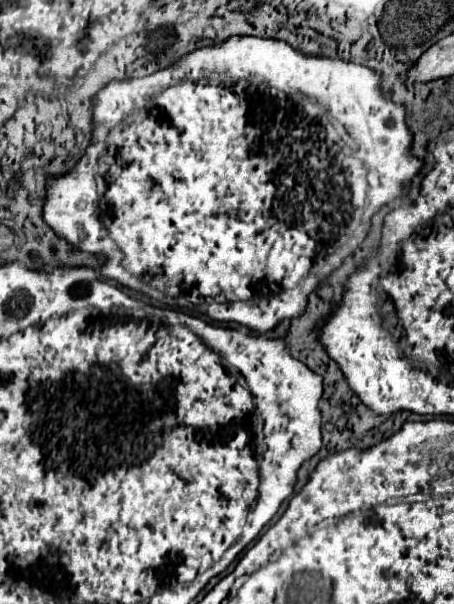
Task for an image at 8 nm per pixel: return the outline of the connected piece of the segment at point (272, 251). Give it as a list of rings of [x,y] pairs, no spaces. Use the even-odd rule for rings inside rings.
[[[232,35],[230,39],[226,39],[218,45],[194,49],[192,53],[186,53],[184,57],[174,61],[172,65],[168,65],[168,67],[164,67],[148,77],[110,81],[106,87],[102,87],[92,97],[94,135],[92,135],[92,143],[88,145],[86,153],[64,175],[58,175],[58,177],[46,175],[46,197],[44,197],[44,207],[42,207],[42,219],[58,237],[66,239],[74,247],[74,251],[102,255],[104,257],[102,275],[106,279],[112,277],[122,286],[130,287],[138,293],[144,293],[150,299],[156,299],[164,305],[194,309],[198,313],[208,315],[212,321],[238,323],[238,325],[244,325],[256,333],[266,333],[266,331],[274,329],[276,325],[280,325],[284,319],[296,319],[296,317],[304,315],[304,311],[308,307],[308,295],[332,271],[336,271],[348,255],[352,255],[357,247],[360,247],[360,243],[368,237],[374,213],[382,205],[396,201],[398,197],[404,197],[406,185],[420,173],[420,169],[424,165],[422,159],[412,155],[412,131],[406,123],[406,107],[402,103],[390,101],[382,93],[380,83],[382,83],[382,75],[376,69],[364,67],[360,63],[308,55],[308,53],[302,53],[302,51],[290,47],[290,43],[286,43],[282,39],[248,37],[248,35]],[[134,107],[156,107],[156,113],[146,115],[146,111],[136,111],[136,113],[126,117],[126,111],[134,111]],[[316,115],[324,121],[330,121],[330,125],[336,127],[338,131],[344,131],[342,139],[348,143],[352,157],[364,161],[364,165],[368,169],[368,185],[370,185],[366,191],[364,207],[354,205],[352,191],[350,191],[348,183],[344,181],[344,167],[342,167],[344,155],[342,155],[342,151],[334,151],[332,145],[328,145],[326,129],[316,119]],[[82,175],[86,175],[88,183],[82,183]]]

